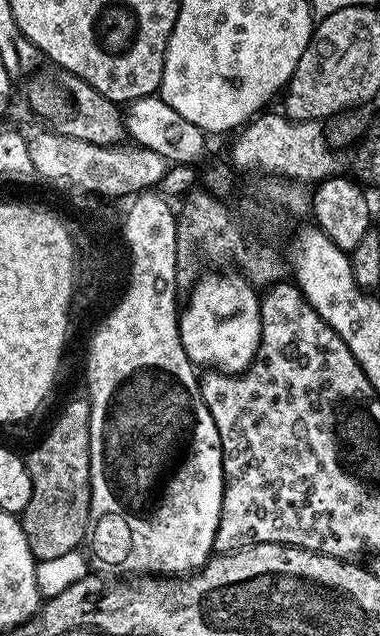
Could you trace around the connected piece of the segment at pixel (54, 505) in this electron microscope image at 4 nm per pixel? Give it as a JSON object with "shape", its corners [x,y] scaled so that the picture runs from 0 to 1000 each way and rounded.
{"shape":[[[208,624],[197,627],[155,654],[145,659],[145,667],[134,671],[134,679],[84,706],[74,715],[66,715],[71,730],[71,742],[82,752],[82,780],[76,781],[76,794],[66,794],[66,800],[55,807],[55,821],[61,836],[66,838],[66,851],[76,851],[76,863],[92,881],[126,879],[129,876],[163,876],[168,869],[200,865],[211,858],[208,852],[226,849],[234,841],[234,824],[239,822],[239,720],[234,719],[234,656],[239,654],[239,635],[226,626]]]}

